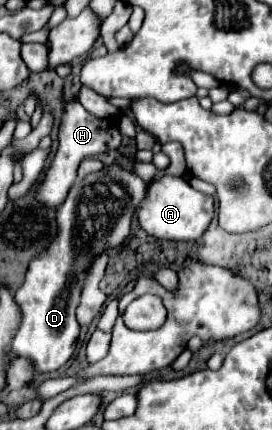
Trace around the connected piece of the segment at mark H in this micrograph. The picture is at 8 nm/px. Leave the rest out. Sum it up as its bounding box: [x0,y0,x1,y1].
[37,101,121,207]

